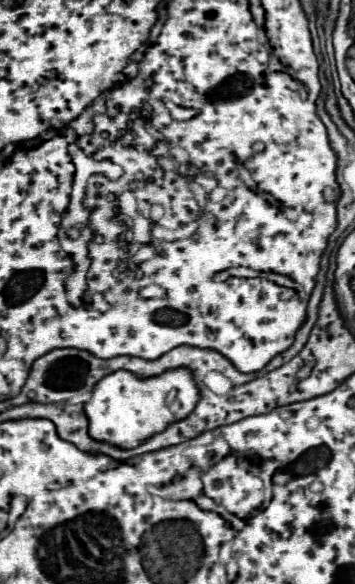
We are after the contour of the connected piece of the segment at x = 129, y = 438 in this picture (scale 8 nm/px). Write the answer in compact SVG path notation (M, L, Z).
M184 367L166 371L156 377L138 377L130 371L114 371L102 377L92 387L92 397L88 403L84 403L86 417L90 421L88 431L94 441L110 443L122 449L134 449L146 443L150 435L158 435L172 423L188 417L196 407L198 399L200 391L196 389L194 375Z

